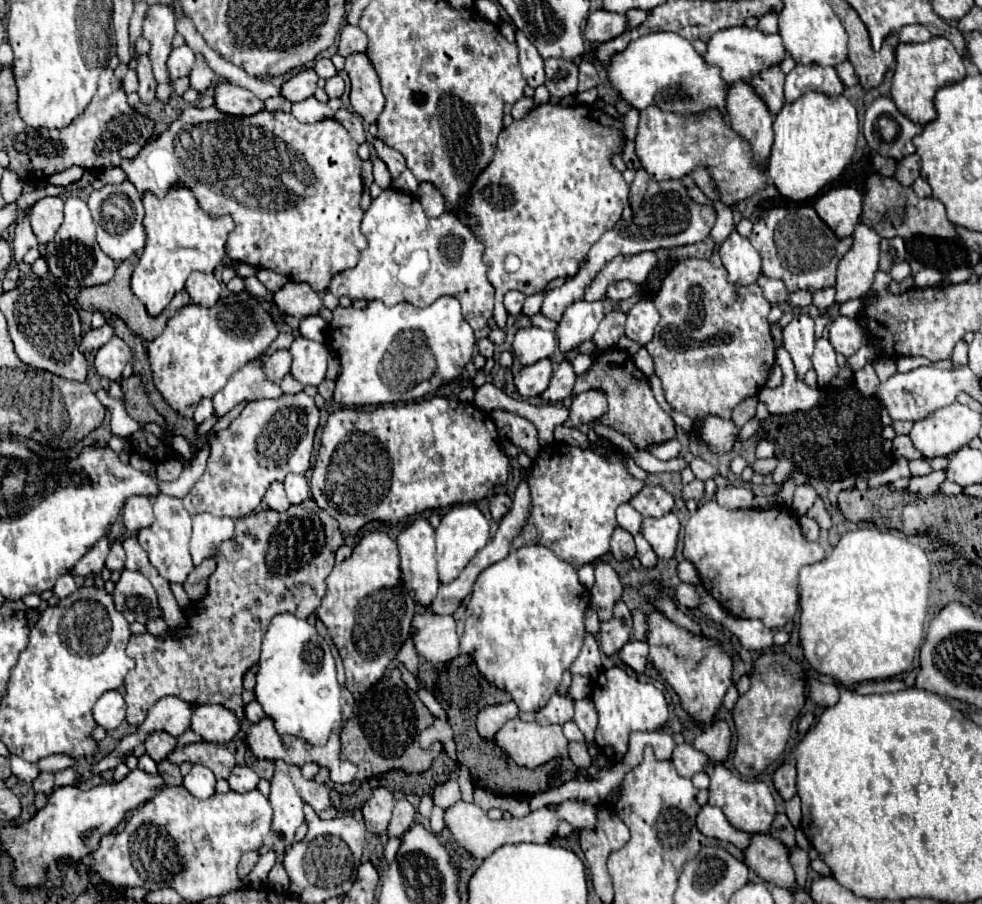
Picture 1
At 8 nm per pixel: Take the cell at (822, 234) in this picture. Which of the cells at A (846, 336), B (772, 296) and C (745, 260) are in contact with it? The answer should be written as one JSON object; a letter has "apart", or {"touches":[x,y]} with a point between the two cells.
{"A":"apart","B":{"touches":[777,278]},"C":{"touches":[758,253]}}

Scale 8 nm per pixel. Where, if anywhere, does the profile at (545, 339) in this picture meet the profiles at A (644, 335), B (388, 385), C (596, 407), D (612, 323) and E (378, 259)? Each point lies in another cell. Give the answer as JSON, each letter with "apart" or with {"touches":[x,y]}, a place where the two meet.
{"A":"apart","B":"apart","C":"apart","D":"apart","E":"apart"}

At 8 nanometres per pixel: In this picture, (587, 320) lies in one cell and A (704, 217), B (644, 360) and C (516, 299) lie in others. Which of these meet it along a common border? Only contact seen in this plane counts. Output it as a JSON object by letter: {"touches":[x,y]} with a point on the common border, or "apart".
{"A":{"touches":[568,306]},"B":"apart","C":"apart"}

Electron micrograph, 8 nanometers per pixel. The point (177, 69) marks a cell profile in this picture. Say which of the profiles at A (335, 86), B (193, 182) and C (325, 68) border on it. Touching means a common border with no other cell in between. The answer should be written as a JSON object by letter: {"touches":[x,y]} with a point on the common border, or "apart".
{"A":"apart","B":"apart","C":"apart"}

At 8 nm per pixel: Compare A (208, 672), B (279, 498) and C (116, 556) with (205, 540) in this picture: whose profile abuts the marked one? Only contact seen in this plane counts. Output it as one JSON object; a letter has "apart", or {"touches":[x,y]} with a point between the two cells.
{"A":{"touches":[226,540]},"B":"apart","C":"apart"}

